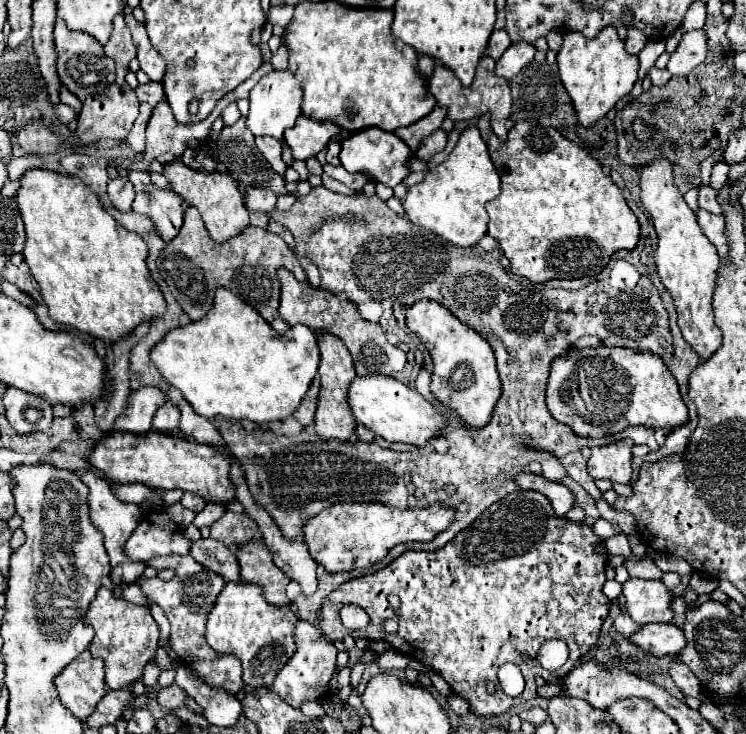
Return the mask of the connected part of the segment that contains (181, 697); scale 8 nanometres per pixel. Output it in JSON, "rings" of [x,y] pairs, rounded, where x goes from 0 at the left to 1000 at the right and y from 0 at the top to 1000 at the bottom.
{"rings":[[[231,932],[225,937],[214,937],[214,943],[212,943],[212,959],[220,962],[220,965],[225,965],[225,967],[244,965],[249,959],[249,951],[252,951],[249,940],[244,940],[236,932]]]}

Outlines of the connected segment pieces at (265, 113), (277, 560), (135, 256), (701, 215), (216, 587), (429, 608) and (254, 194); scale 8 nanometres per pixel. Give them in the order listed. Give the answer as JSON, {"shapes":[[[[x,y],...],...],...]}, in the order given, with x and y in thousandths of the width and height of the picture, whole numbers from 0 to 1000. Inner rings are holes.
{"shapes":[[[[365,95],[349,106],[349,112],[335,123],[335,153],[330,172],[340,185],[367,185],[378,188],[381,177],[389,174],[405,155],[405,117],[391,95]]],[[[314,627],[314,632],[311,632],[311,654],[316,654],[316,665],[319,665],[316,681],[327,689],[327,698],[343,708],[343,714],[346,714],[351,730],[354,730],[354,741],[357,741],[359,749],[367,755],[367,768],[370,768],[381,782],[386,782],[389,790],[397,790],[397,793],[402,796],[402,801],[405,801],[408,809],[424,807],[424,774],[426,774],[426,768],[424,768],[424,763],[416,757],[413,744],[410,744],[408,738],[383,736],[383,733],[375,728],[373,717],[365,711],[365,706],[362,706],[354,695],[349,695],[349,689],[343,689],[343,684],[338,684],[338,676],[332,673],[332,662],[330,662],[330,654],[327,654],[327,646],[324,646],[322,632],[319,632],[316,627]]],[[[43,229],[32,234],[27,248],[29,251],[24,256],[21,275],[35,308],[35,335],[29,349],[54,390],[54,401],[70,436],[139,460],[142,466],[153,466],[161,458],[177,452],[190,436],[204,436],[220,428],[220,403],[196,362],[196,330],[182,316],[161,308],[139,286],[131,267],[105,240]]],[[[936,286],[933,294],[936,294],[936,305],[938,305],[941,316],[962,338],[965,351],[973,351],[976,349],[976,324],[973,324],[973,311],[971,311],[971,294],[949,292],[946,286]]],[[[255,755],[252,757],[239,757],[233,760],[233,766],[239,766],[231,777],[236,779],[231,790],[220,793],[214,787],[188,787],[188,801],[193,807],[193,812],[204,815],[223,837],[223,842],[231,850],[231,861],[228,861],[228,883],[236,888],[239,899],[244,905],[249,905],[252,910],[257,910],[273,932],[284,935],[284,937],[300,937],[308,946],[316,946],[327,937],[327,926],[324,926],[324,905],[316,894],[298,894],[290,886],[282,886],[273,864],[276,864],[276,845],[279,837],[287,826],[287,815],[295,809],[298,798],[300,798],[300,787],[279,774],[273,774],[271,768],[265,768]]],[[[694,668],[681,673],[670,684],[660,687],[654,695],[649,695],[649,700],[638,706],[638,711],[633,711],[625,722],[617,722],[587,752],[544,749],[515,777],[461,793],[453,804],[442,807],[432,820],[429,856],[440,872],[458,872],[461,866],[480,869],[483,864],[461,856],[453,839],[461,823],[469,823],[469,820],[480,823],[496,837],[496,856],[491,861],[485,858],[485,869],[517,872],[536,891],[547,896],[558,896],[566,905],[582,910],[606,935],[606,940],[614,948],[630,956],[630,970],[638,973],[641,978],[670,975],[681,965],[692,959],[702,959],[710,951],[718,951],[716,924],[732,921],[732,913],[718,899],[729,872],[748,869],[748,872],[756,872],[761,883],[769,883],[764,886],[761,902],[753,910],[748,910],[748,916],[743,916],[743,932],[751,926],[751,921],[761,918],[791,883],[796,883],[802,872],[804,850],[812,845],[818,828],[818,817],[807,807],[815,760],[812,755],[804,755],[794,747],[794,741],[802,736],[804,733],[791,722],[788,714],[745,706],[737,681],[729,678],[729,673],[718,668]],[[520,809],[531,809],[536,815],[536,828],[534,828],[536,856],[531,864],[515,864],[509,853],[520,839],[528,837],[517,817]],[[697,888],[708,888],[716,896],[713,905],[702,905],[697,899]],[[678,902],[697,907],[700,921],[705,926],[702,943],[692,951],[676,946],[665,921],[668,910]],[[651,929],[660,929],[665,935],[662,946],[651,940]]],[[[332,256],[330,259],[330,283],[343,289],[365,289],[370,278],[370,264],[354,256]]]]}

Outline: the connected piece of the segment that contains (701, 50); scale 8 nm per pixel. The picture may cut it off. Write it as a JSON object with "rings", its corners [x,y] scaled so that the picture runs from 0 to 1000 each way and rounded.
{"rings":[[[925,41],[914,49],[909,65],[901,71],[898,84],[895,84],[895,95],[903,104],[917,104],[922,98],[928,98],[938,84],[944,84],[946,79],[946,49],[941,41]]]}

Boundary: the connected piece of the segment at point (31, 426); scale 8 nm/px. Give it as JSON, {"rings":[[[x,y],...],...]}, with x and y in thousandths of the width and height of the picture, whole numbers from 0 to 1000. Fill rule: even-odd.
{"rings":[[[11,529],[5,537],[5,556],[13,580],[24,591],[40,591],[48,586],[64,586],[72,564],[70,553],[48,537],[38,537],[24,529]]]}

